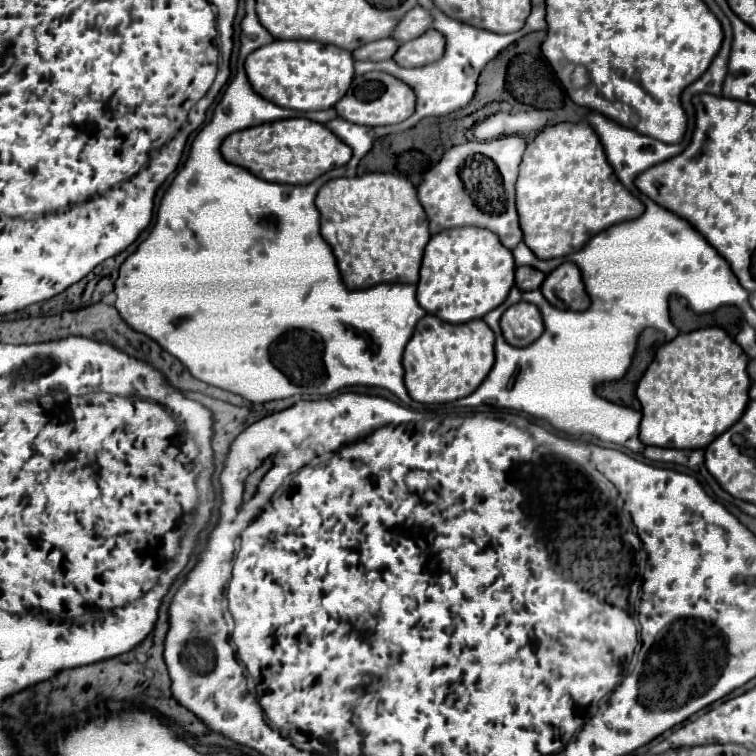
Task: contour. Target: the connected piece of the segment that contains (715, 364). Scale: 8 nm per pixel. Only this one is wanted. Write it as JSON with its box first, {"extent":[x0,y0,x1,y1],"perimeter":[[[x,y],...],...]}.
{"extent":[636,328,750,448],"perimeter":[[[722,328],[678,334],[660,346],[636,386],[642,406],[640,440],[662,448],[706,448],[744,414],[750,400],[746,364],[748,356]]]}

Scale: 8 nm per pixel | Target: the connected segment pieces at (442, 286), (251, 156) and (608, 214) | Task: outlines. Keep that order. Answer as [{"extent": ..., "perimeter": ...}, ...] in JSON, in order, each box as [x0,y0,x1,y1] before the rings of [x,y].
[{"extent":[416,228,514,324],"perimeter":[[[450,228],[430,238],[424,248],[416,300],[428,312],[450,324],[482,318],[498,308],[514,286],[514,256],[486,228]]]},{"extent":[220,118,352,184],"perimeter":[[[308,118],[274,120],[234,132],[224,138],[220,152],[226,162],[242,166],[266,182],[280,184],[310,184],[314,178],[336,166],[344,166],[352,158],[350,146],[334,136],[324,124]]]},{"extent":[516,124,644,260],"perimeter":[[[556,124],[544,128],[526,148],[522,164],[519,166],[516,182],[516,210],[520,216],[520,228],[524,234],[524,244],[542,260],[566,256],[580,248],[592,234],[606,230],[612,224],[634,220],[644,212],[644,204],[634,198],[614,176],[602,144],[588,124]]]}]

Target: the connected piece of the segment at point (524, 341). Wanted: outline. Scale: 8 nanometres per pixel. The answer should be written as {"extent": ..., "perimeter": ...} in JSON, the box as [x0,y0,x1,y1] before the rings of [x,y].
{"extent":[500,300,544,346],"perimeter":[[[524,300],[510,306],[502,314],[500,328],[506,342],[512,346],[528,346],[544,332],[544,324],[538,308]]]}

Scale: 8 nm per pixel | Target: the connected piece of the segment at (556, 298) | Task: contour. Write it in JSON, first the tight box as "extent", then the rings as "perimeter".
{"extent":[540,262,590,310],"perimeter":[[[564,262],[552,270],[540,292],[558,310],[586,310],[590,306],[590,298],[582,284],[582,274],[574,262]]]}

